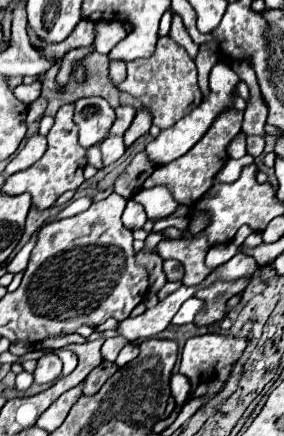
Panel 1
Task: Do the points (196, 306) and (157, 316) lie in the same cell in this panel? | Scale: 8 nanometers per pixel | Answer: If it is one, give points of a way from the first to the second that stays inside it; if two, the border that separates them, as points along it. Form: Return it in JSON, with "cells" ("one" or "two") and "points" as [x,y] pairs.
{"cells":"two","points":[[171,323],[174,315],[184,304],[184,301],[195,296]]}

